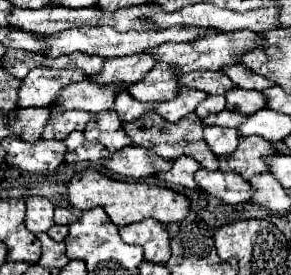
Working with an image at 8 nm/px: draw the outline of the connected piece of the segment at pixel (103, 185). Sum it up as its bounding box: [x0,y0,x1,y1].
[67,167,189,227]

